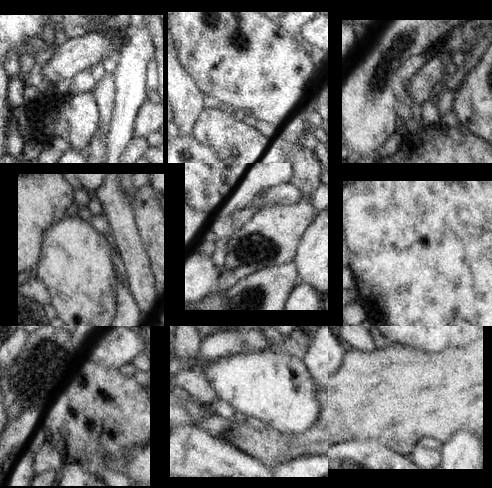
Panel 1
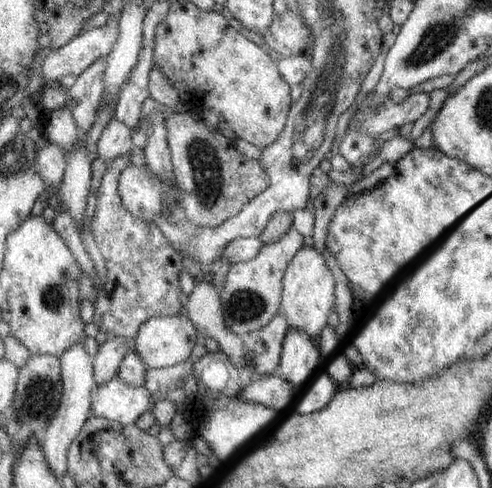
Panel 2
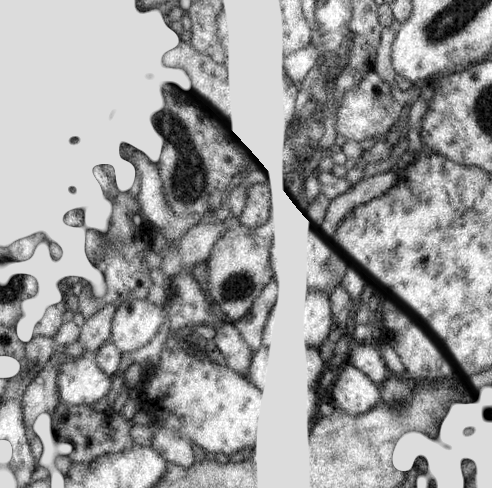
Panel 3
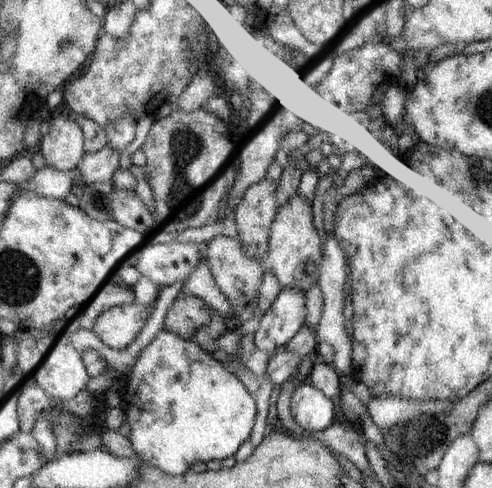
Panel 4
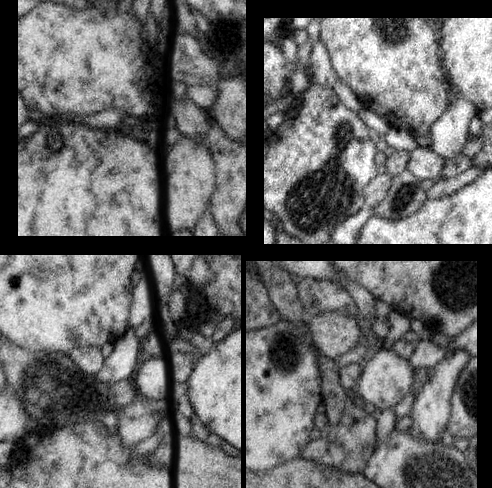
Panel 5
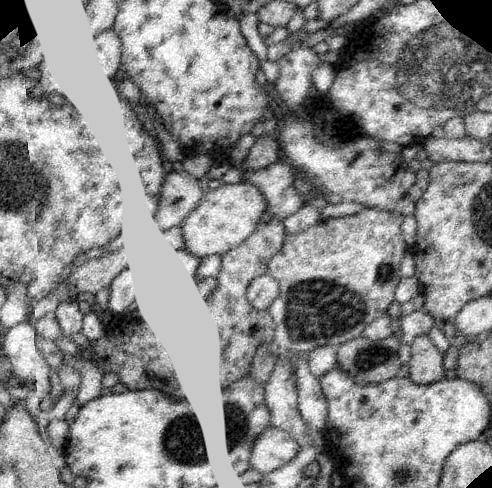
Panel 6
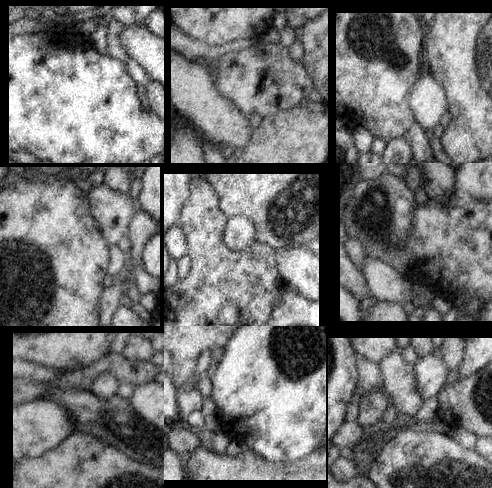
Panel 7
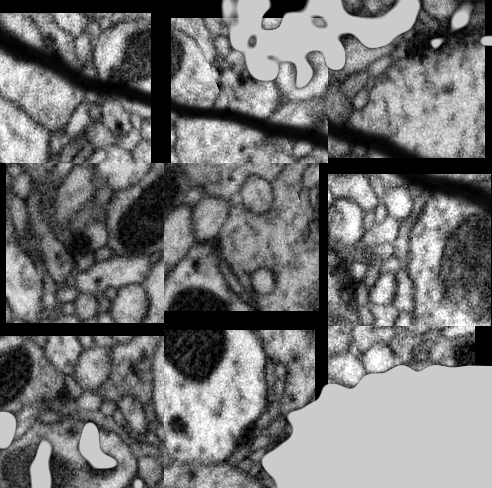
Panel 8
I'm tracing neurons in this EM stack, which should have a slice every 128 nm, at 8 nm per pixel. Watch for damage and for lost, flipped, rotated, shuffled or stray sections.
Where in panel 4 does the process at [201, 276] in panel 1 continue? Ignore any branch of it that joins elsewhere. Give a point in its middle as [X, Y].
[117, 328]

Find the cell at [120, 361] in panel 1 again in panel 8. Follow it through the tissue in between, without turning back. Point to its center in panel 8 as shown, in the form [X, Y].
[64, 348]

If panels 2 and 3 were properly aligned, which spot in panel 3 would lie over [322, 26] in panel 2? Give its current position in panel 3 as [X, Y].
[323, 20]

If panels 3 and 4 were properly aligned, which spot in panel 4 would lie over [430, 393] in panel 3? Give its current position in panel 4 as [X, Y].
[385, 425]

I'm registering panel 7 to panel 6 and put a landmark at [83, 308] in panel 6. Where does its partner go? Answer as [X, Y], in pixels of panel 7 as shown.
[141, 314]

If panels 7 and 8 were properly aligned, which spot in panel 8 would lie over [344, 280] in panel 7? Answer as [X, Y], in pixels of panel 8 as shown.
[172, 255]

